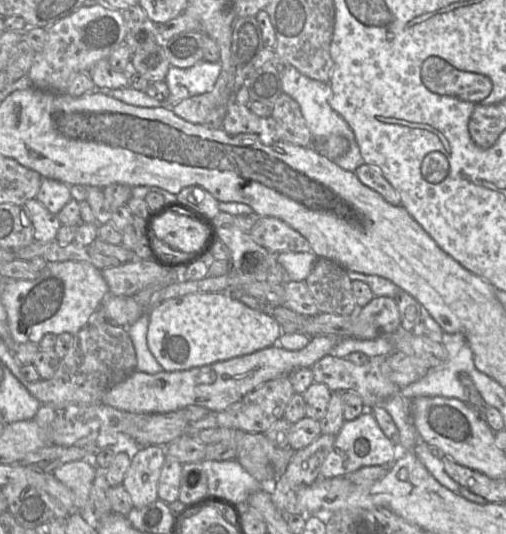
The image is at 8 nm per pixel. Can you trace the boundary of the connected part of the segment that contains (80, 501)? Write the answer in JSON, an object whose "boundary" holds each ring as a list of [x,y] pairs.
{"boundary":[[[78,460],[65,463],[53,472],[57,480],[73,491],[75,509],[78,512],[85,506],[89,498],[96,475],[95,467],[87,460]]]}

